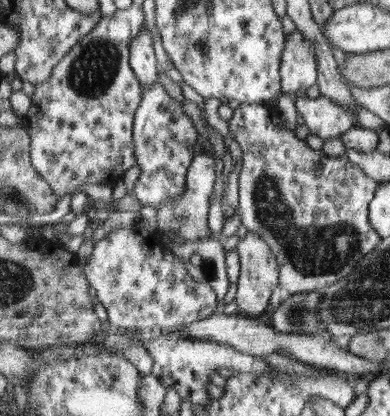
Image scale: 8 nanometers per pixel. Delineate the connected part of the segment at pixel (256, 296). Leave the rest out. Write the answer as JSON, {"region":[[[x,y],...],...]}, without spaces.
{"region":[[[248,232],[244,239],[240,239],[237,245],[240,259],[240,275],[237,283],[237,295],[235,298],[237,307],[244,311],[250,318],[259,318],[266,311],[272,291],[278,285],[278,260],[268,247],[268,243],[257,234]]]}

